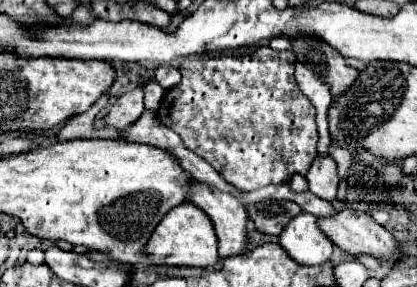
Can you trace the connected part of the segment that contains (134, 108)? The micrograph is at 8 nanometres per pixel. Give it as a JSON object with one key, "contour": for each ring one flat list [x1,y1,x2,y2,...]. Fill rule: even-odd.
{"contour":[[135,88,119,96,103,120,107,126,125,130,129,124,133,124,141,116,141,112,143,112,143,88]]}

